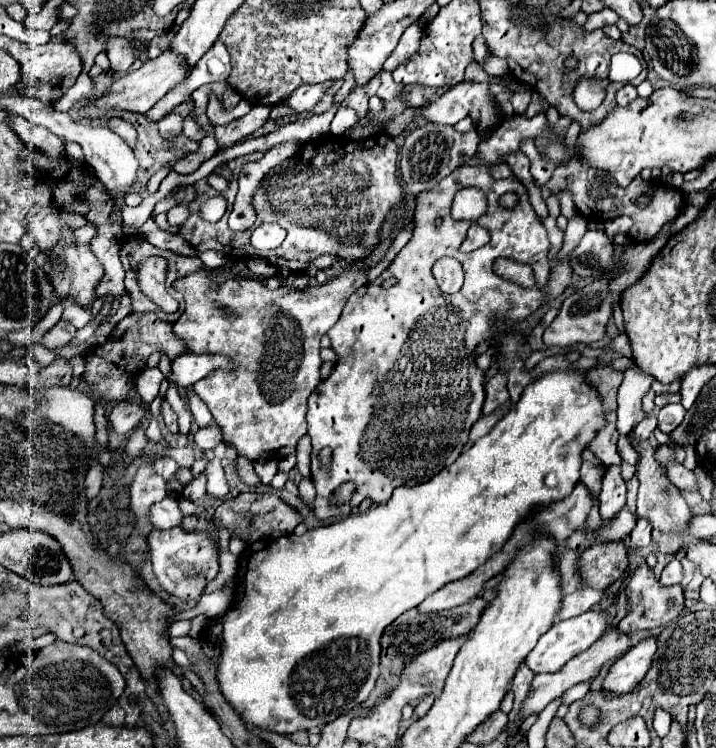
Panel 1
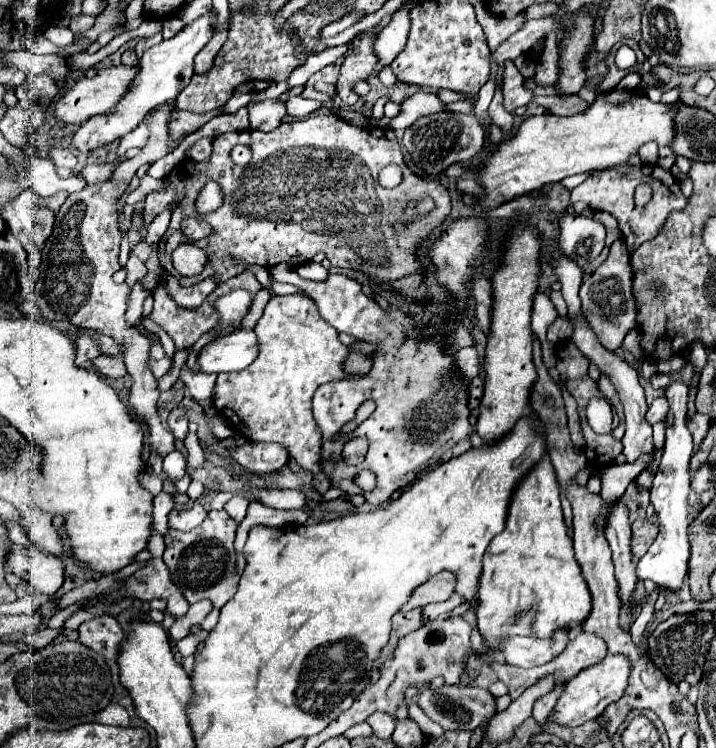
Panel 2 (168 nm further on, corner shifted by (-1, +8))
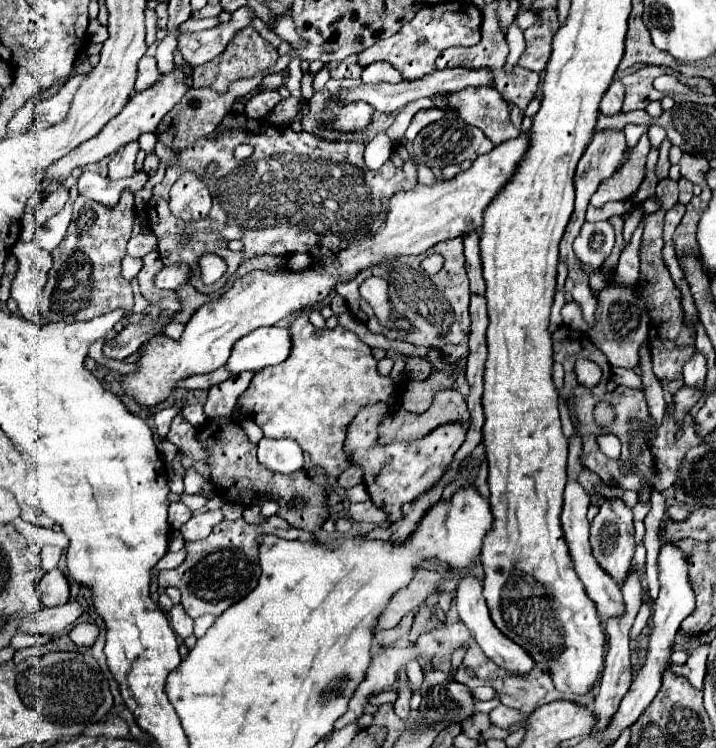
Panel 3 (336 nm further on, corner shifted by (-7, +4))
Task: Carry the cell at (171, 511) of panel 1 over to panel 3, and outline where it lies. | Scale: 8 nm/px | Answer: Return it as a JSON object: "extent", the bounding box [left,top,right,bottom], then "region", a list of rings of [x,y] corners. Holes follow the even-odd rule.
{"extent":[181,510,223,540],"region":[[[207,510],[207,512],[197,512],[191,516],[189,522],[181,526],[181,534],[185,540],[199,540],[211,534],[213,526],[223,520],[221,510]]]}

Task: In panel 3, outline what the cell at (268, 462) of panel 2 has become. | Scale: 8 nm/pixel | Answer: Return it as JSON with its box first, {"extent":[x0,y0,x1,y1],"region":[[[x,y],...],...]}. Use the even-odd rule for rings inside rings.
{"extent":[257,440,303,472],"region":[[[269,440],[257,444],[259,462],[271,472],[295,472],[303,468],[303,452],[295,440]]]}

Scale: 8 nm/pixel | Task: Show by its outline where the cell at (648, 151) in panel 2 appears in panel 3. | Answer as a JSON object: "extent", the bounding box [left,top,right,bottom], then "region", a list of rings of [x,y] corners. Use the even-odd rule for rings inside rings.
{"extent":[647,126,665,148],"region":[[[653,126],[647,130],[647,138],[651,142],[651,148],[659,148],[659,144],[665,140],[665,130],[661,126]]]}

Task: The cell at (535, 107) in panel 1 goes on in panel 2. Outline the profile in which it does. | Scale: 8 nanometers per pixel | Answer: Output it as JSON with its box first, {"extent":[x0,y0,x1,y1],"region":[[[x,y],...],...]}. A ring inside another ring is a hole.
{"extent":[503,60,533,112],"region":[[[510,60],[507,61],[503,74],[503,94],[505,94],[503,106],[509,112],[515,112],[515,108],[519,106],[527,106],[533,100],[533,92],[525,88],[524,78]]]}

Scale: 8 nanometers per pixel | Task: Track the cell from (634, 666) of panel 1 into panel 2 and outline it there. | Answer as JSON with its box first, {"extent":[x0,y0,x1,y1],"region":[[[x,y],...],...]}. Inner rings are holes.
{"extent":[553,654,629,728],"region":[[[607,654],[607,658],[597,664],[597,666],[591,666],[589,670],[583,670],[577,678],[569,680],[553,708],[553,722],[561,724],[561,726],[569,726],[569,728],[575,728],[575,726],[581,726],[593,718],[599,718],[603,714],[603,710],[611,704],[611,702],[617,702],[621,696],[623,696],[623,690],[627,686],[627,680],[629,680],[629,660],[621,654]]]}

